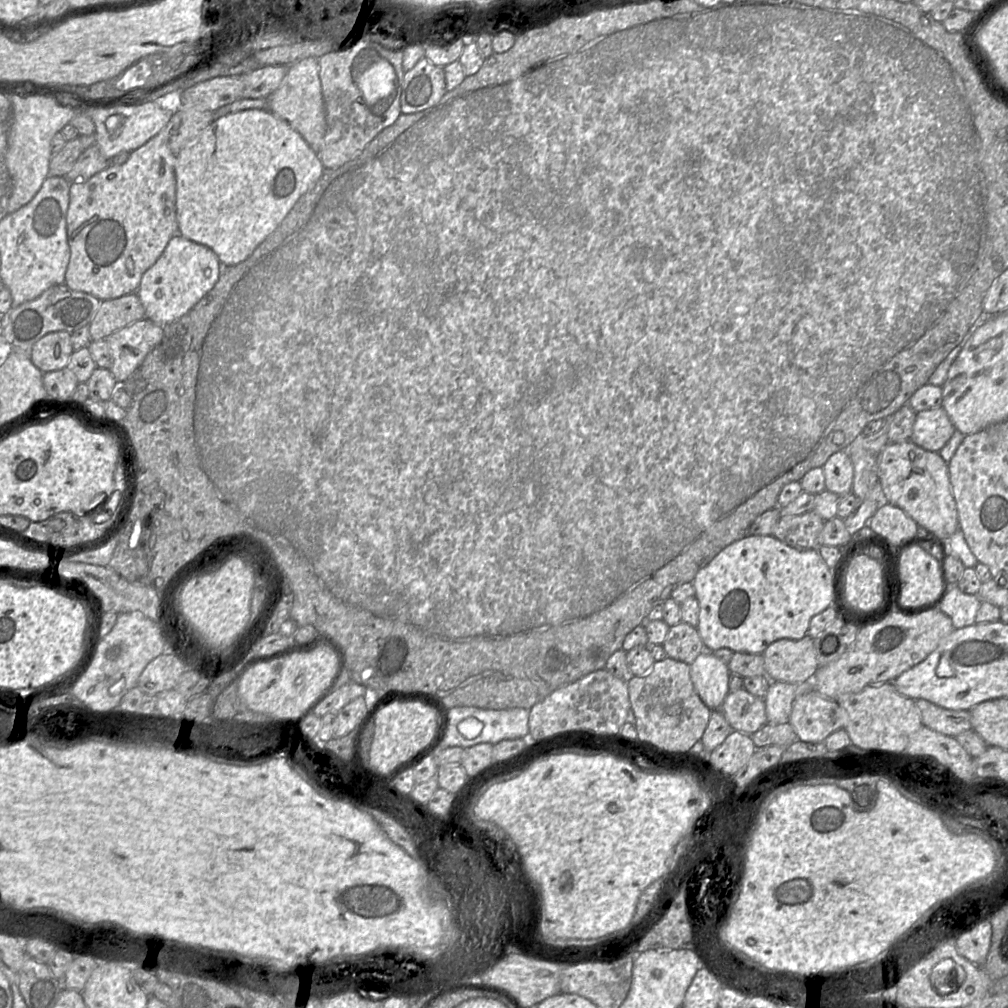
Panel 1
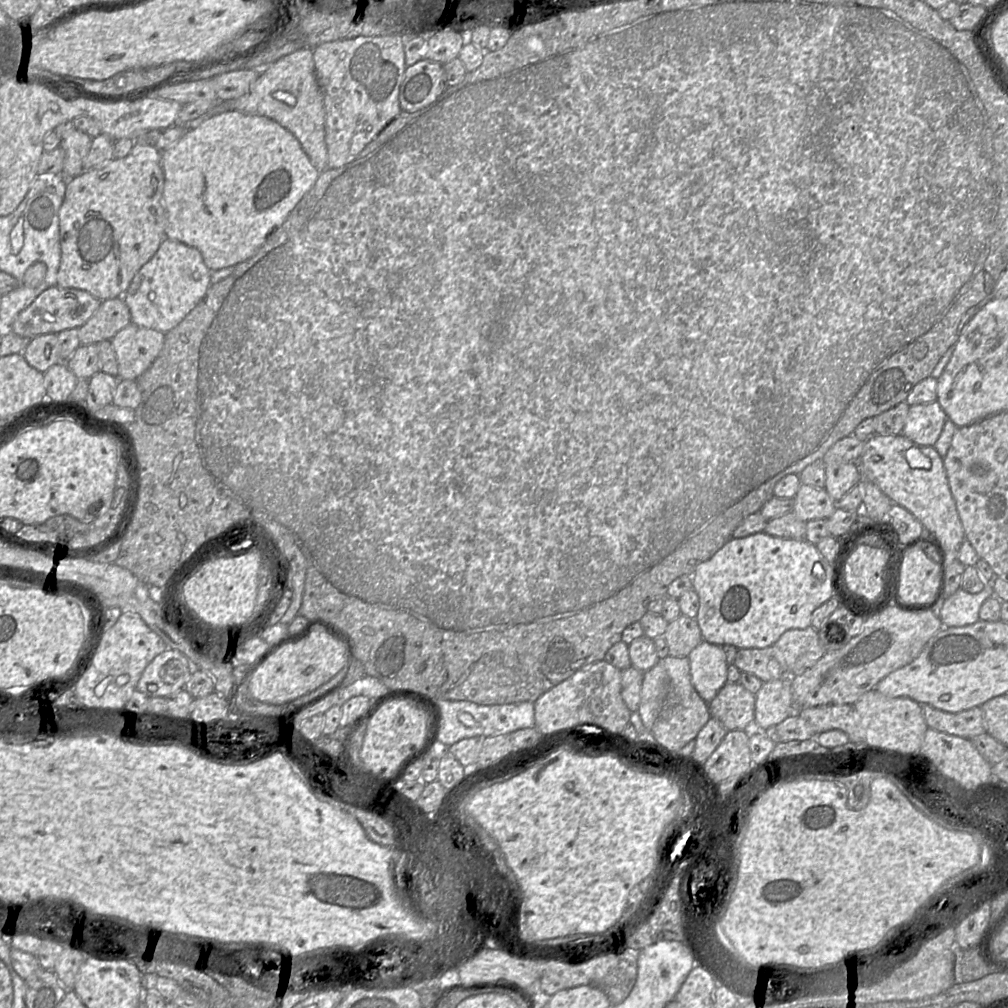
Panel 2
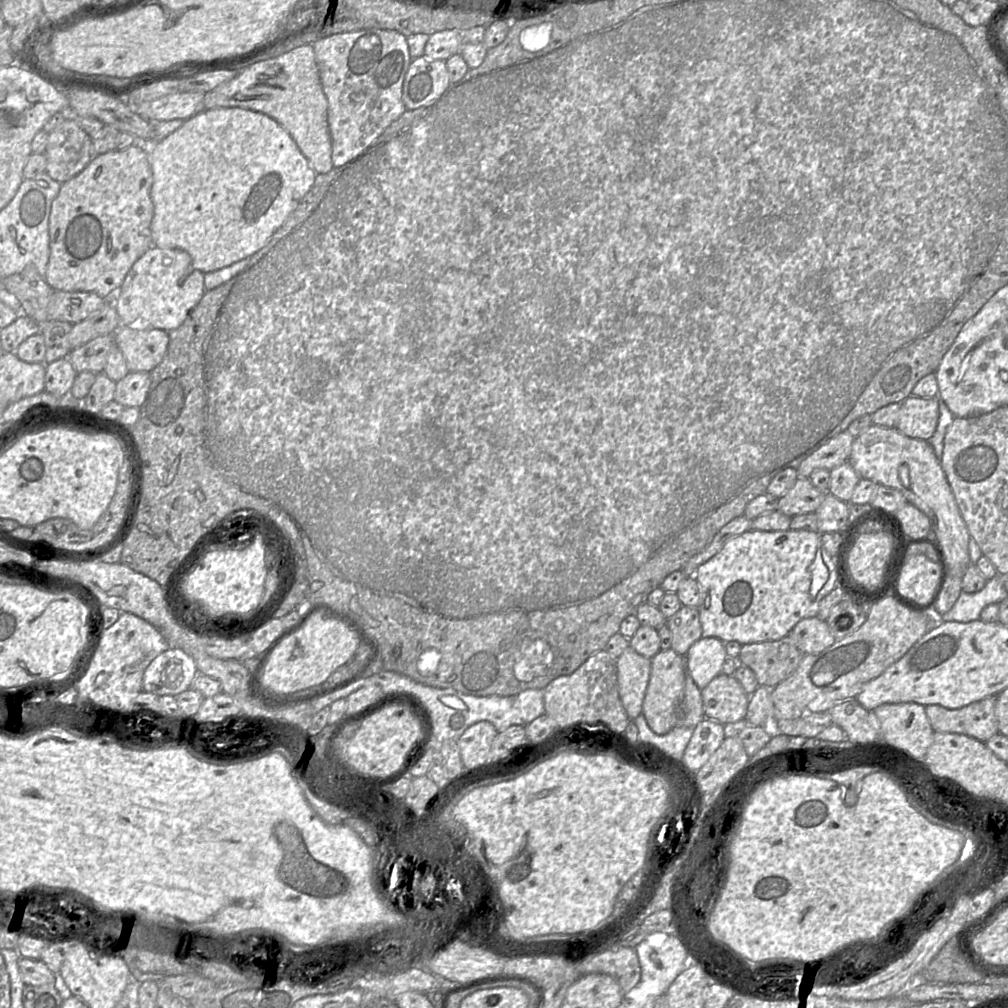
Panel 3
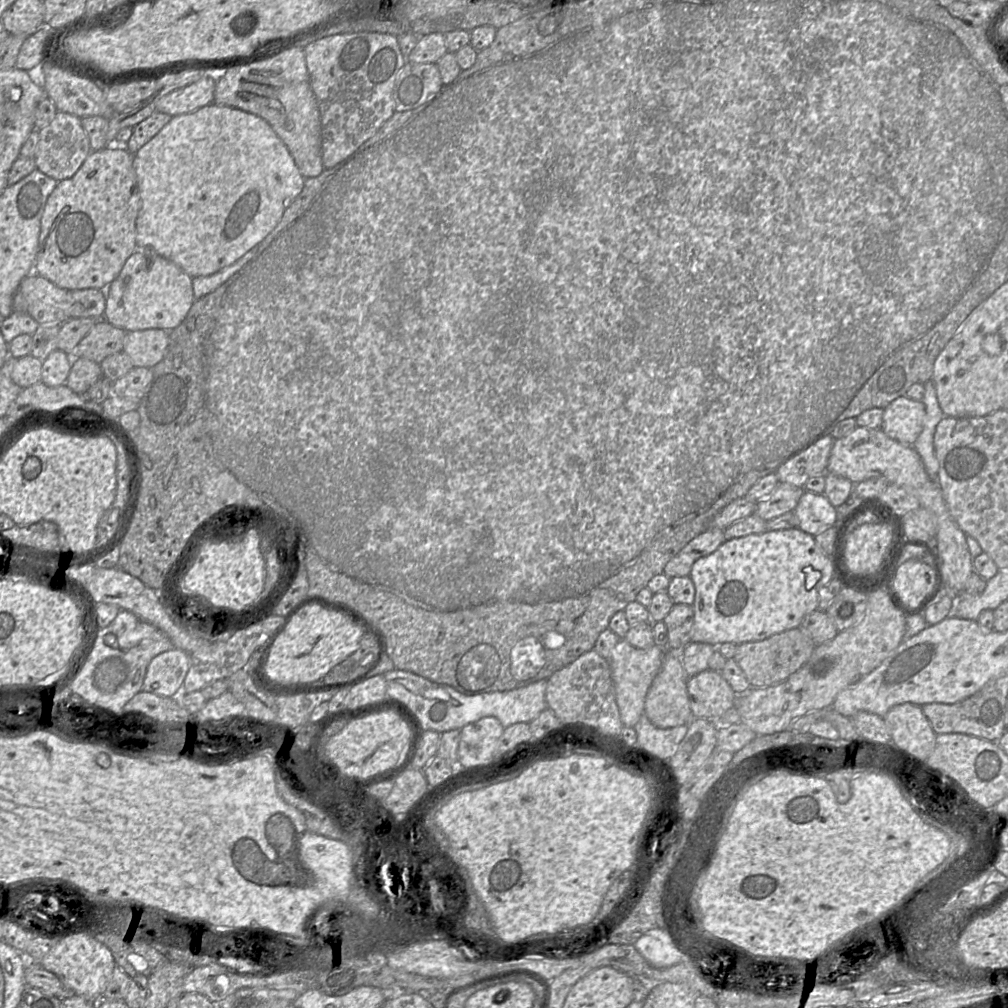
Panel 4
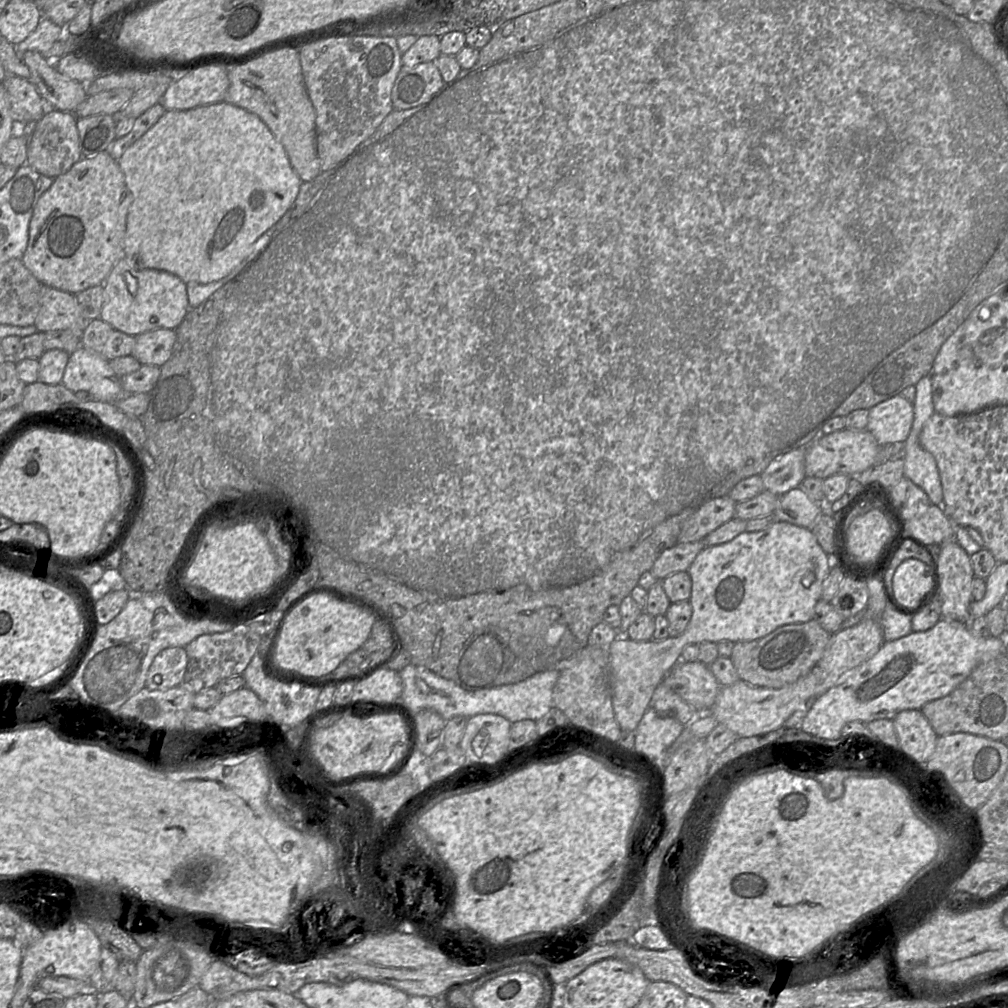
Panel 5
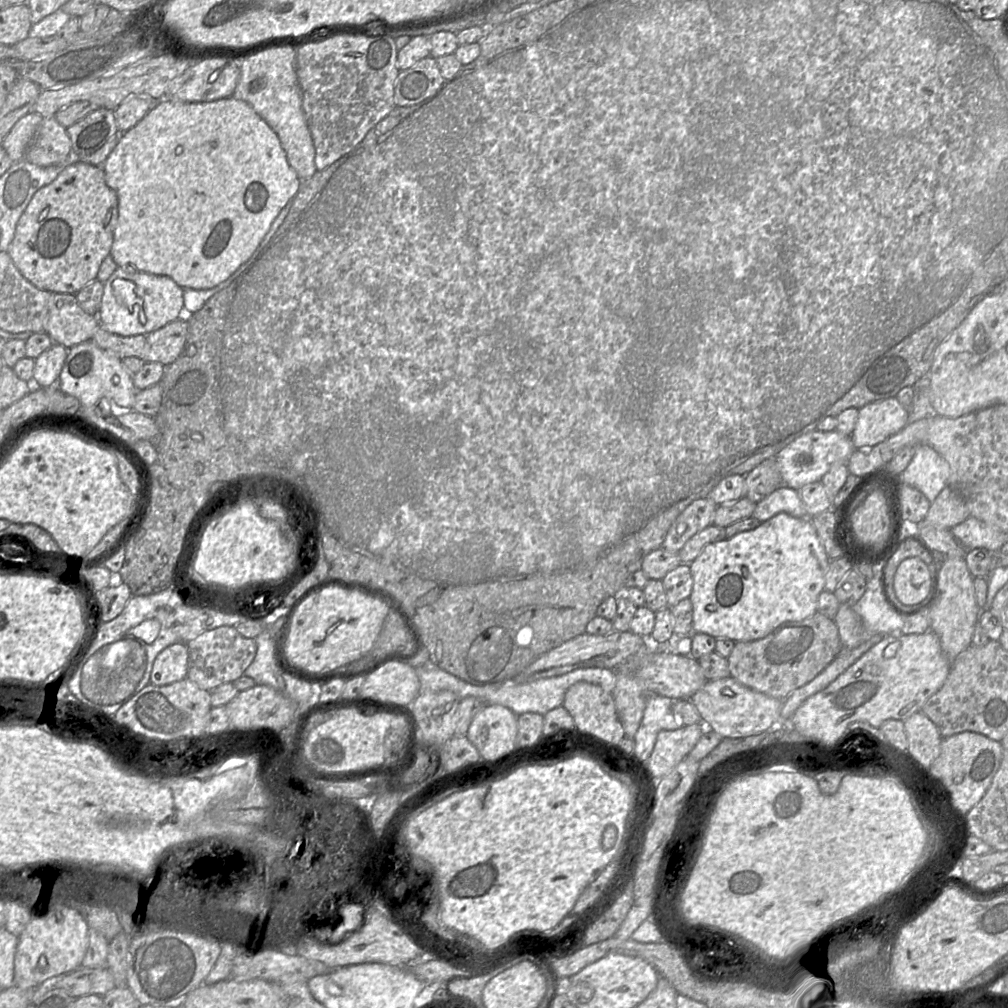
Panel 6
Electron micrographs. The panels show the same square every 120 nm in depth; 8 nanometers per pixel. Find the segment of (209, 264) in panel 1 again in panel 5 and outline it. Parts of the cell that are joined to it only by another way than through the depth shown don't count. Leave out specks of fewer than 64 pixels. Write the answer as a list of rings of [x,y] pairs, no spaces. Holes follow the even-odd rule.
[[[124,256],[119,260],[103,286],[104,305],[100,319],[130,336],[155,329],[175,330],[190,309],[186,284],[180,278],[165,271],[141,267],[132,257]]]

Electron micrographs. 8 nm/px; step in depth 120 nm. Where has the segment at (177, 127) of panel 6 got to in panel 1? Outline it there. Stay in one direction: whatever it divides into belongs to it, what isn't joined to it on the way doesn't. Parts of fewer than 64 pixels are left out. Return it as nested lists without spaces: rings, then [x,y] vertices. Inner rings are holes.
[[[247,109],[216,118],[193,142],[186,145],[176,155],[176,217],[178,233],[189,240],[209,247],[218,256],[222,266],[237,265],[246,260],[274,232],[298,199],[322,176],[324,169],[319,154],[287,122],[275,116],[269,110]]]

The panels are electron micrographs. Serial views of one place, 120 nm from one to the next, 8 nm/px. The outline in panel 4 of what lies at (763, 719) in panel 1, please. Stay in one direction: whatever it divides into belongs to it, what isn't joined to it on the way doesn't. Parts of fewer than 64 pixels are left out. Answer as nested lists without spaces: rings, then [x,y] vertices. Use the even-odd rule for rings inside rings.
[[[707,669],[688,678],[687,691],[694,718],[718,718],[736,705],[736,694],[721,672]]]

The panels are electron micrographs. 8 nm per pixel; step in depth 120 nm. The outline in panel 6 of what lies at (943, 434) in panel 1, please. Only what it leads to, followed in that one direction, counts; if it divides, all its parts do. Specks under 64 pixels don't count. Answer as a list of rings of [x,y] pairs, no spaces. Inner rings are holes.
[[[896,397],[869,403],[858,410],[850,436],[854,449],[871,448],[908,424],[908,409]]]

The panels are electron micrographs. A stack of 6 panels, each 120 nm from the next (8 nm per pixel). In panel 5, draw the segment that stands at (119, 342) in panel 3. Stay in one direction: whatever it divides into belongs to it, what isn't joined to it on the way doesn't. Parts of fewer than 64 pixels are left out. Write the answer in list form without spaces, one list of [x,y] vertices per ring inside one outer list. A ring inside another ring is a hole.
[[[155,329],[135,337],[132,355],[141,365],[161,367],[171,356],[176,341],[173,329]]]

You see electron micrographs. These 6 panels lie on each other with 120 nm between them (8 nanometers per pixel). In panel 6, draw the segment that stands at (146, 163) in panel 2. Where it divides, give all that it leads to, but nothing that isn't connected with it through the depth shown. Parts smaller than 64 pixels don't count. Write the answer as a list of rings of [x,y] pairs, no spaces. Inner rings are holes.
[[[77,161],[34,194],[17,223],[7,253],[20,273],[38,289],[51,293],[77,294],[96,279],[103,259],[109,255],[117,219],[118,198],[106,184],[102,167]]]

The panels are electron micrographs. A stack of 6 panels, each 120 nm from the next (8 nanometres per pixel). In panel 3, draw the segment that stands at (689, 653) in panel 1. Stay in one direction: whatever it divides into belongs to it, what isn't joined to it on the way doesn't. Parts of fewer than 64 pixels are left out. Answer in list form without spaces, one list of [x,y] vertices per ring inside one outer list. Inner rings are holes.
[[[682,606],[666,623],[672,635],[671,649],[686,656],[690,647],[702,638],[699,610],[692,606]]]

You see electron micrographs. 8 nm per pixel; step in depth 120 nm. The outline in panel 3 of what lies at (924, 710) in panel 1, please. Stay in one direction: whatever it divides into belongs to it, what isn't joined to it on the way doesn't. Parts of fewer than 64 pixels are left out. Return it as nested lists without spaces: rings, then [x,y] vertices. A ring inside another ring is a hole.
[[[989,696],[959,709],[928,705],[925,712],[934,732],[957,733],[986,742],[998,733],[995,706],[996,696]]]

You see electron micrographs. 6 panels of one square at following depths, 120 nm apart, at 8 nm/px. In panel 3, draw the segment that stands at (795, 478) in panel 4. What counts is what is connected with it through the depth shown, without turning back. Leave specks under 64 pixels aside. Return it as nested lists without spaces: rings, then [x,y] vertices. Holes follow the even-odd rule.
[[[841,432],[821,445],[797,468],[799,477],[809,477],[818,469],[831,470],[847,462],[855,437],[847,432]]]

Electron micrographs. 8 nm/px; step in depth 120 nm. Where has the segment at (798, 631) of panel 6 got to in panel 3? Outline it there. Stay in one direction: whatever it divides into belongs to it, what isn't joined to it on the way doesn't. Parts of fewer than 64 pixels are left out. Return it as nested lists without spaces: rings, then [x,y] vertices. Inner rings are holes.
[[[787,635],[779,640],[742,644],[738,658],[754,672],[759,686],[774,688],[794,673],[803,656]]]

